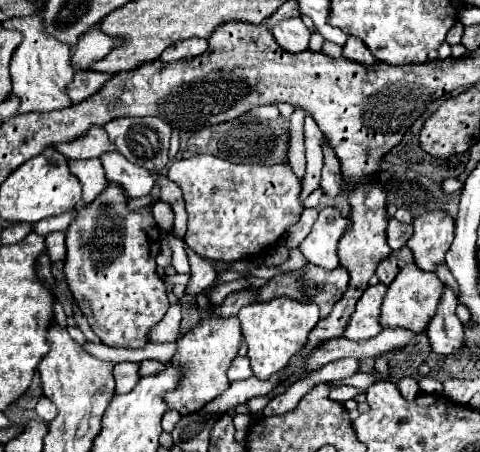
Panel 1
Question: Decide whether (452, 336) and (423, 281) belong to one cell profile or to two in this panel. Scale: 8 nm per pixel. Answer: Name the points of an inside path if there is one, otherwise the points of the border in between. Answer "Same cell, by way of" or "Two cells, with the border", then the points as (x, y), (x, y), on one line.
Two cells, with the border (425, 331), (427, 325), (430, 323), (431, 317), (435, 314), (435, 309), (438, 305), (439, 297), (442, 295), (444, 284)

